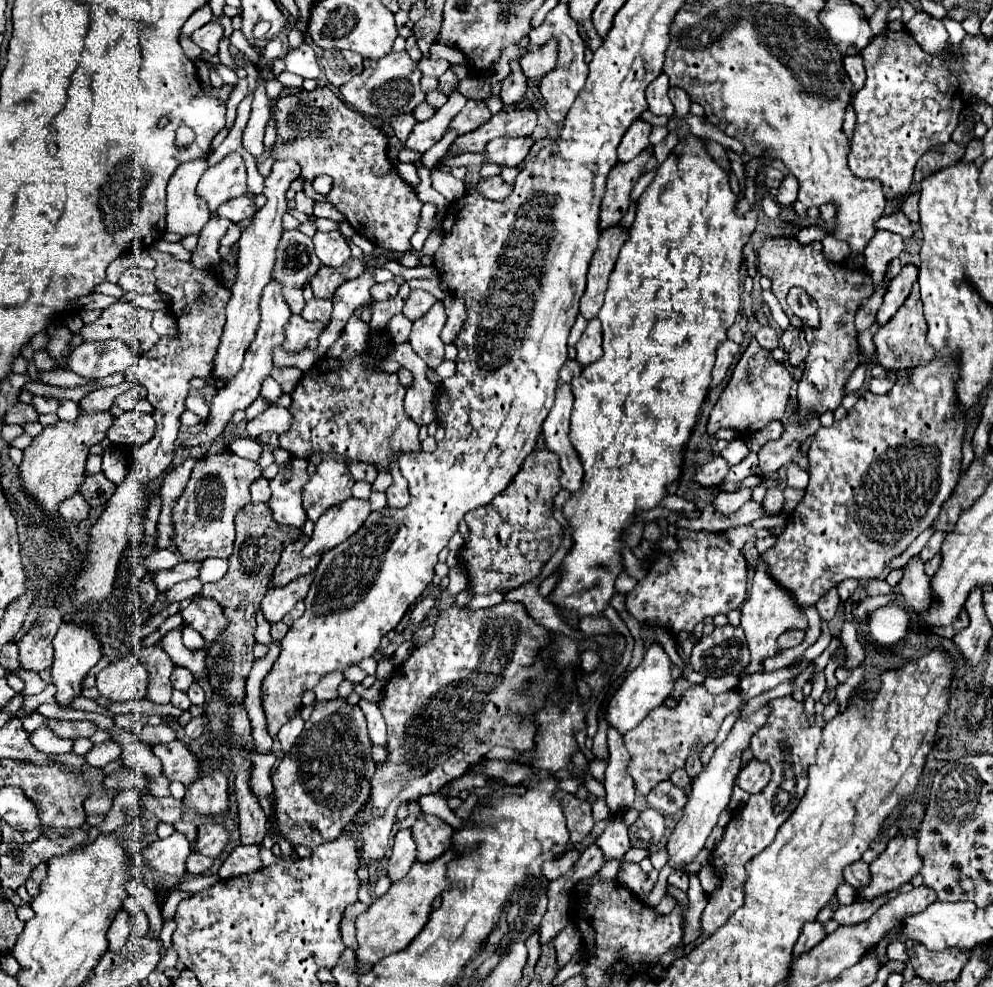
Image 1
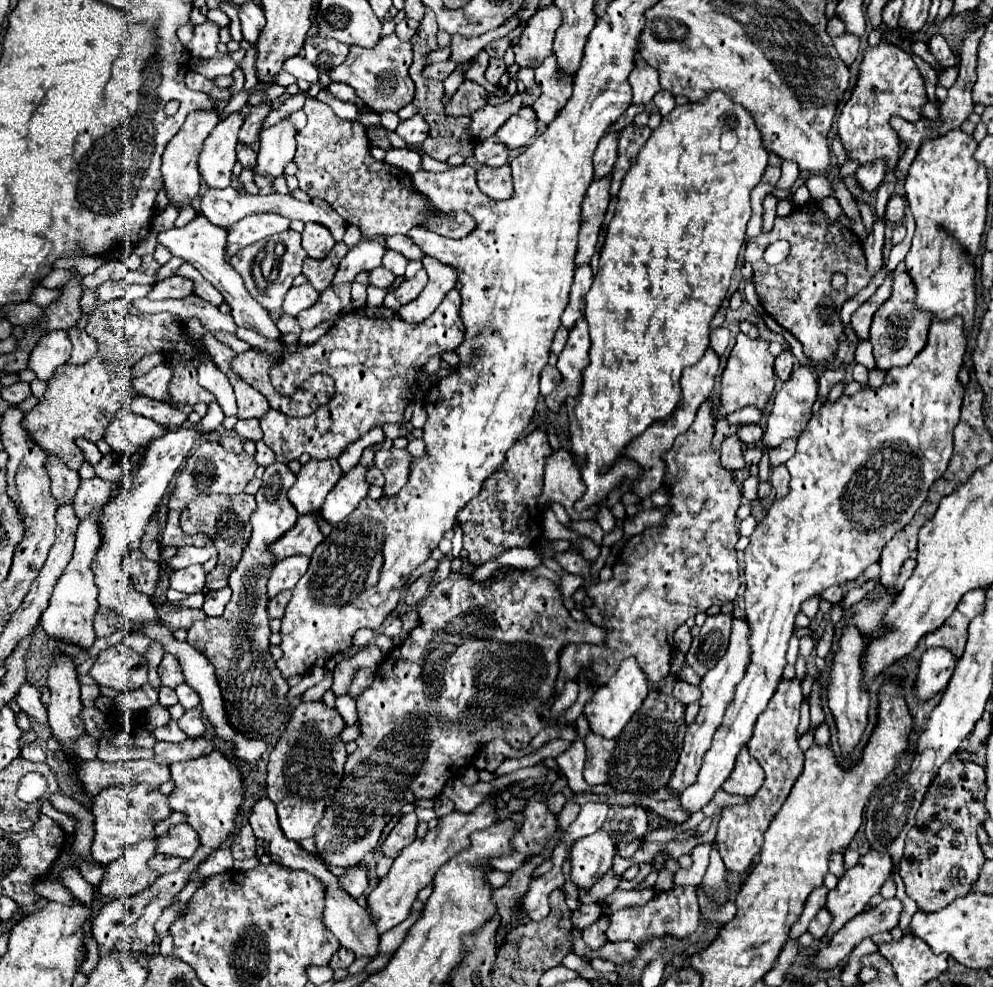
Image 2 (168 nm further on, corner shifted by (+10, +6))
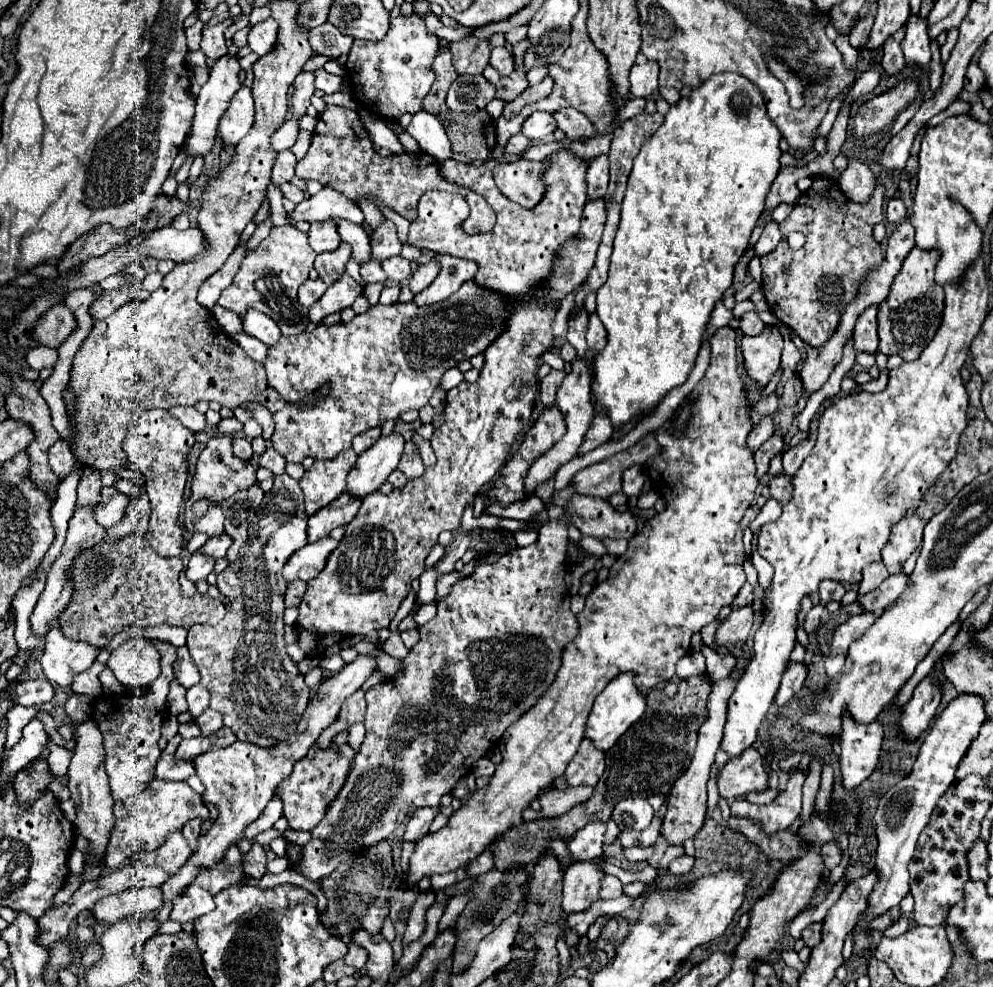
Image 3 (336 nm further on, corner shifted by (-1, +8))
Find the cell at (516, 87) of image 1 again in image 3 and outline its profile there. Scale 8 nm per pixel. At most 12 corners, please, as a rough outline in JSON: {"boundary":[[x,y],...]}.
{"boundary":[[494,47],[490,65],[500,75],[510,75],[514,59],[506,47]]}

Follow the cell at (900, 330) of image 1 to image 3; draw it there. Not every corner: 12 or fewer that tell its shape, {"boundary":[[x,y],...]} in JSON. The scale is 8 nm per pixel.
{"boundary":[[914,247],[878,307],[878,349],[916,361],[944,311],[938,249]]}

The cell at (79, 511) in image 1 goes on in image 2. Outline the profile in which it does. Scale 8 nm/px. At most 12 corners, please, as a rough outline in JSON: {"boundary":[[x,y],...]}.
{"boundary":[[47,459],[51,493],[59,505],[71,503],[79,473]]}

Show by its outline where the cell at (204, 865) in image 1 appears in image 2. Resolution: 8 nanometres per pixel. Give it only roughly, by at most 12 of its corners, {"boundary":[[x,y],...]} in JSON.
{"boundary":[[159,853],[149,865],[159,875],[177,871],[187,859]]}

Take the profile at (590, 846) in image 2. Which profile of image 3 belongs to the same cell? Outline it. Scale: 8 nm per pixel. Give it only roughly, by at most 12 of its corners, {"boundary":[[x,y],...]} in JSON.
{"boundary":[[578,861],[564,873],[562,911],[586,911],[600,891],[602,861]]}

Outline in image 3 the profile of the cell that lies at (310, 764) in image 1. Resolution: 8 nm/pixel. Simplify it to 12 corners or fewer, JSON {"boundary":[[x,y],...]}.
{"boundary":[[312,747],[278,785],[288,825],[312,831],[348,759]]}

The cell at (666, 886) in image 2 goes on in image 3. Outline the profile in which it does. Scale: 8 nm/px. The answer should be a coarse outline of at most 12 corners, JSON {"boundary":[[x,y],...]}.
{"boundary":[[682,855],[670,863],[670,873],[684,875],[694,857]]}

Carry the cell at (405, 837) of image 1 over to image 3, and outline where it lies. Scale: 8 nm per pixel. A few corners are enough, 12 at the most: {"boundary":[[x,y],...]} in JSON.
{"boundary":[[440,807],[418,809],[404,833],[404,841],[418,841]]}

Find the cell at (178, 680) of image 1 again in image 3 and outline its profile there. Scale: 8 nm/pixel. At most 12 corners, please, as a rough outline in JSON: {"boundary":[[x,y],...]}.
{"boundary":[[178,647],[176,679],[186,689],[200,681],[188,647]]}

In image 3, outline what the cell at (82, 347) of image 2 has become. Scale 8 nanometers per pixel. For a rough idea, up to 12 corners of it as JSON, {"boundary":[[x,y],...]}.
{"boundary":[[56,303],[36,321],[30,337],[58,349],[76,319],[64,303]]}

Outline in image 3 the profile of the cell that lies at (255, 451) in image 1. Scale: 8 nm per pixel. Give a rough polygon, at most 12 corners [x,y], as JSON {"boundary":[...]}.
{"boundary":[[244,437],[234,439],[234,455],[242,461],[252,457],[252,445]]}

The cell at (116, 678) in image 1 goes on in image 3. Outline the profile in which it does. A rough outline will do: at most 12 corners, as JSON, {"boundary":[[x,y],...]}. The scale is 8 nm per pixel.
{"boundary":[[128,639],[108,659],[128,687],[152,685],[160,655],[146,639]]}

